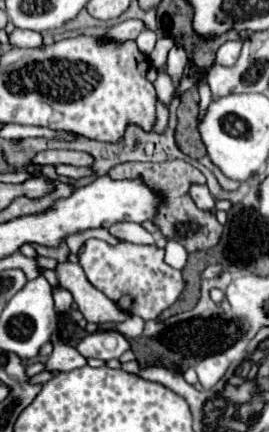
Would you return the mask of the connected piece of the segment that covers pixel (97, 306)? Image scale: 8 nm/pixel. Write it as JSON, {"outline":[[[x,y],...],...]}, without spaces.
{"outline":[[[60,263],[58,269],[56,269],[56,275],[58,275],[58,283],[60,283],[62,287],[66,287],[66,289],[74,295],[74,301],[78,303],[78,309],[80,309],[80,313],[84,315],[86,321],[90,321],[90,323],[122,323],[122,321],[126,321],[128,313],[126,313],[124,309],[120,309],[118,305],[114,305],[102,291],[98,291],[98,289],[86,279],[86,275],[84,275],[84,271],[80,269],[80,265],[76,265],[76,263]]]}

